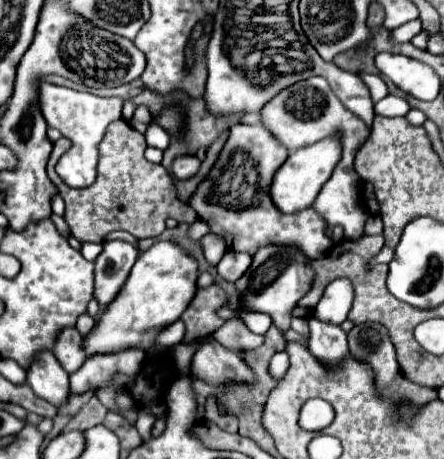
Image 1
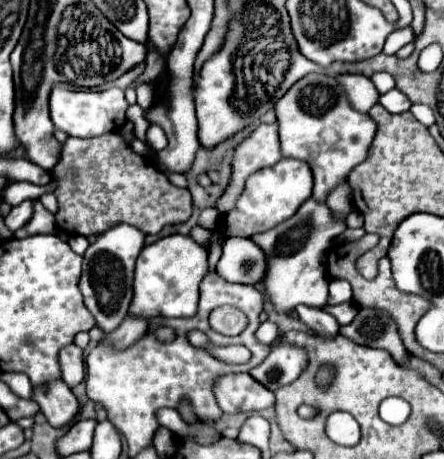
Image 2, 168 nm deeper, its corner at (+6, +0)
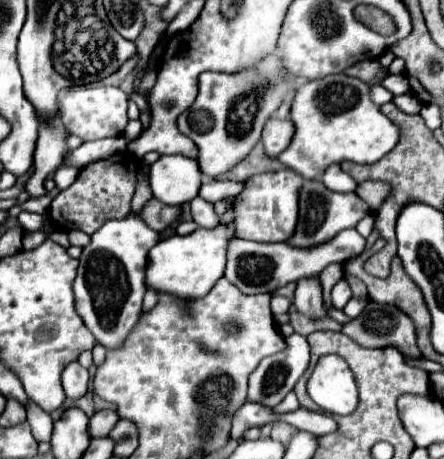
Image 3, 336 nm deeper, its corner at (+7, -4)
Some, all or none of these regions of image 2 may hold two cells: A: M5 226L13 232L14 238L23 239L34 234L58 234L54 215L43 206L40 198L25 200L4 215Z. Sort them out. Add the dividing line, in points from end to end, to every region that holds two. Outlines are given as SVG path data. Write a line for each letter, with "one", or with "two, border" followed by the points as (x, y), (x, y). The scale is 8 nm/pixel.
A: two, border (32, 201), (30, 217), (13, 232)

